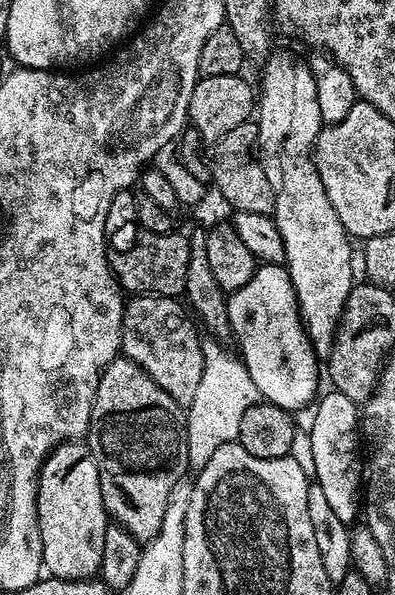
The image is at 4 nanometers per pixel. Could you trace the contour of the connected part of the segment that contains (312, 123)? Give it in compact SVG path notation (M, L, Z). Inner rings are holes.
M274 50L269 58L265 60L261 71L261 87L259 83L259 94L255 99L255 122L257 124L257 141L255 144L255 155L261 164L263 173L267 177L267 185L271 185L271 193L273 194L273 214L271 216L273 224L277 226L279 237L283 241L283 253L285 258L283 266L289 273L291 285L295 291L297 298L297 312L301 314L301 323L305 327L305 332L309 338L310 345L313 346L314 352L318 356L328 356L331 345L333 344L333 334L337 332L337 323L341 319L341 313L345 308L347 297L351 293L351 289L355 286L355 278L353 279L353 247L351 237L343 229L343 223L339 221L339 217L335 214L335 209L331 209L331 201L327 201L327 191L323 189L323 181L319 177L317 167L313 164L313 145L317 142L319 133L323 126L321 122L321 114L319 113L319 99L317 97L317 78L313 76L312 66L308 62L305 63L301 59L296 59L293 55L288 55L285 51Z

